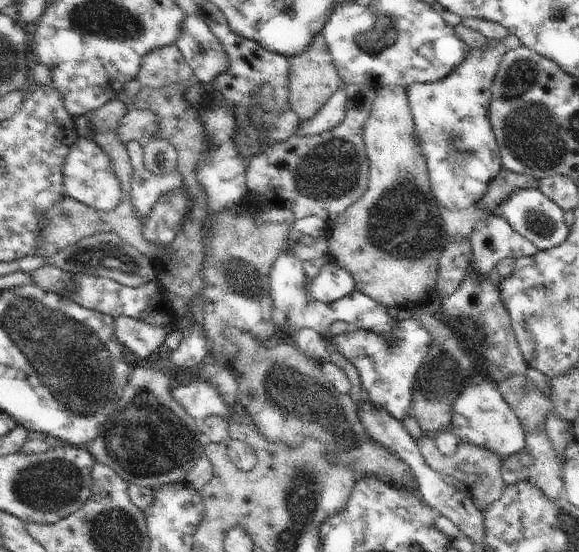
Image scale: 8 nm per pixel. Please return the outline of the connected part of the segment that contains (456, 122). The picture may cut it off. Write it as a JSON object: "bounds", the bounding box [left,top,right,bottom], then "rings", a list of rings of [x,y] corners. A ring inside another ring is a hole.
{"bounds":[406,39,507,211],"rings":[[[491,39],[485,48],[468,48],[465,61],[461,62],[447,75],[431,83],[415,83],[406,87],[411,115],[415,123],[417,141],[423,147],[431,191],[441,207],[449,211],[461,211],[472,205],[478,205],[487,193],[489,184],[501,171],[501,152],[497,145],[496,135],[489,119],[489,105],[493,93],[493,81],[499,71],[501,60],[507,53],[503,41]]]}

